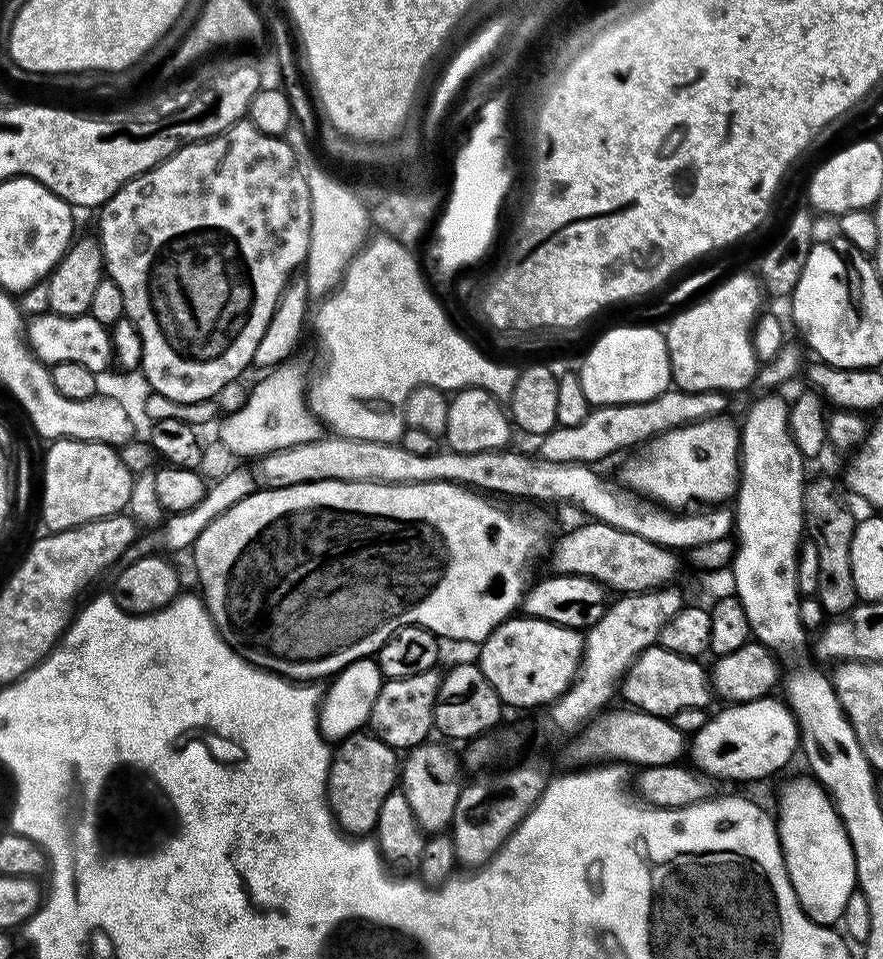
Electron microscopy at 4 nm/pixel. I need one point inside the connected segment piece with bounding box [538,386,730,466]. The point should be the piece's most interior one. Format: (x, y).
(607, 428)

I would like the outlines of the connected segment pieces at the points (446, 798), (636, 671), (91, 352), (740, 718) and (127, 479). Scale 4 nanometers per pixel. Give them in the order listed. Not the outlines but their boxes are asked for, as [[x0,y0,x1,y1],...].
[[398,742,460,834],[622,646,714,718],[26,310,113,374],[690,694,798,782],[45,440,132,532]]

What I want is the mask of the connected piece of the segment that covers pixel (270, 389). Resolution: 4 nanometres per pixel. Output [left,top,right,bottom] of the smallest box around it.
[219,362,322,458]

